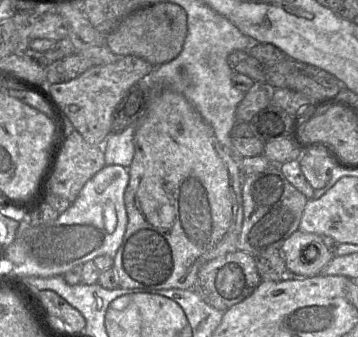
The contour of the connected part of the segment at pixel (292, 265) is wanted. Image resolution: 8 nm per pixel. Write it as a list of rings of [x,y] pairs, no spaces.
[[[299,229],[284,241],[280,251],[287,269],[298,278],[319,275],[334,256],[321,236]]]

